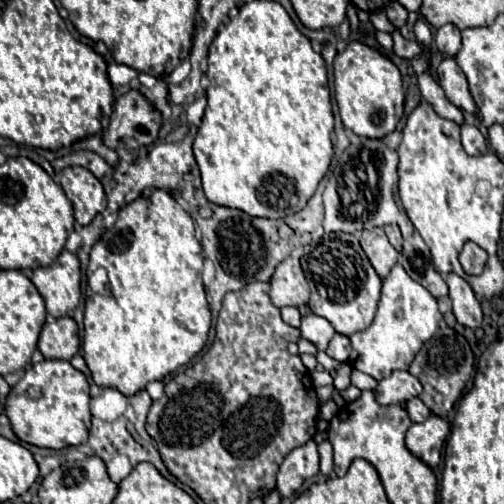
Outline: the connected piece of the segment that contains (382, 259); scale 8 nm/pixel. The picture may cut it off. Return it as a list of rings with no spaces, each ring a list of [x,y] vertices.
[[[382,228],[362,230],[362,234],[360,234],[360,246],[366,252],[368,260],[372,262],[374,270],[378,272],[378,276],[386,278],[390,268],[392,268],[392,264],[398,262],[398,252],[388,242],[384,230]]]

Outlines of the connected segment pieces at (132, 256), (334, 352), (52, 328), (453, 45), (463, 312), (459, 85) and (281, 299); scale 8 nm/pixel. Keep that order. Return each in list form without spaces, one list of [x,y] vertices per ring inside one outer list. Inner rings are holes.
[[[152,190],[150,198],[138,196],[132,202],[128,202],[126,206],[120,208],[118,212],[118,220],[114,224],[114,228],[106,230],[102,234],[102,238],[96,242],[96,246],[90,252],[90,264],[88,270],[96,270],[96,268],[104,268],[108,272],[110,278],[110,290],[108,294],[88,294],[86,296],[86,310],[84,310],[84,360],[90,368],[90,374],[94,378],[94,382],[98,386],[110,386],[116,388],[120,392],[124,392],[126,396],[136,394],[138,390],[142,390],[148,382],[152,380],[164,380],[168,374],[172,374],[174,370],[178,370],[180,366],[186,366],[206,344],[208,340],[208,330],[210,330],[210,310],[208,310],[208,302],[206,302],[206,284],[202,284],[202,246],[194,236],[194,220],[182,210],[182,206],[174,200],[174,196],[166,190]]]
[[[334,334],[334,338],[330,340],[330,346],[326,348],[326,354],[340,360],[340,362],[346,362],[348,356],[350,356],[350,338],[344,336],[344,334]]]
[[[64,316],[64,318],[50,318],[38,340],[38,350],[44,354],[44,358],[62,358],[70,360],[80,348],[80,338],[78,338],[78,326],[74,318]]]
[[[446,24],[442,28],[438,28],[436,32],[436,46],[444,56],[456,56],[462,42],[460,42],[460,30],[454,24]]]
[[[454,272],[446,276],[446,284],[450,288],[450,300],[452,300],[452,310],[454,310],[456,320],[472,330],[478,328],[482,324],[482,308],[470,284]]]
[[[444,58],[440,62],[440,66],[436,68],[436,74],[438,74],[438,82],[440,86],[444,88],[446,92],[446,98],[458,106],[460,110],[464,112],[470,112],[474,116],[478,116],[478,108],[474,104],[474,98],[468,90],[468,82],[466,82],[466,76],[464,72],[460,70],[460,66],[456,64],[454,58]]]
[[[286,258],[274,272],[272,280],[272,290],[270,298],[272,302],[282,308],[282,306],[304,306],[310,298],[310,286],[304,278],[304,272],[300,268],[298,258]]]

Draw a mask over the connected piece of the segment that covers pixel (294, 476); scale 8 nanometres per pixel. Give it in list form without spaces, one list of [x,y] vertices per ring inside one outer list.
[[[314,440],[306,442],[300,448],[294,448],[282,462],[278,472],[278,490],[282,498],[292,496],[306,478],[318,474],[320,470],[320,456],[318,444]]]

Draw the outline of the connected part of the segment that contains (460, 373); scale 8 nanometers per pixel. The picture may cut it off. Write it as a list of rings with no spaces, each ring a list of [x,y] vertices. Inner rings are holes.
[[[442,326],[424,346],[422,350],[416,354],[414,362],[410,364],[410,372],[414,376],[418,376],[418,380],[422,382],[422,394],[420,398],[424,400],[424,404],[428,404],[428,408],[446,418],[446,414],[454,408],[456,400],[462,396],[462,390],[470,378],[474,370],[474,354],[466,342],[466,338],[462,334],[458,334],[456,330]]]

